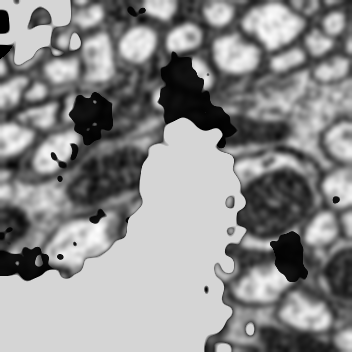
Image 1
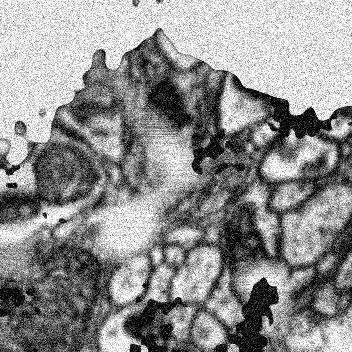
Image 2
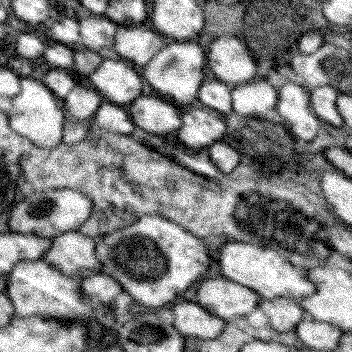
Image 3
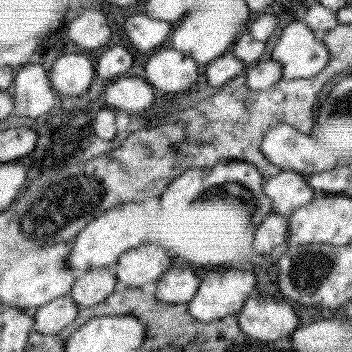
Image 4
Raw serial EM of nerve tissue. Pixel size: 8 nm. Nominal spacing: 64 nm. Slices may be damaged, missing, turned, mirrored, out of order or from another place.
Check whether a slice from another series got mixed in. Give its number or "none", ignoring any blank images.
2

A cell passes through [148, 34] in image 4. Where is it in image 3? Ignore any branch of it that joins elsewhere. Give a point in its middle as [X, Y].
[177, 70]

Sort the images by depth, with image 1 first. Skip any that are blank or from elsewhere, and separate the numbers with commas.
1, 4, 3

